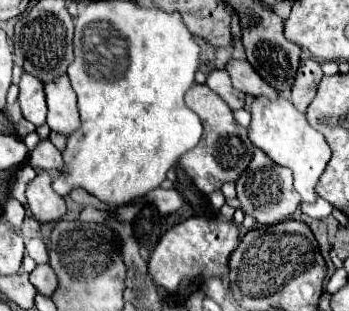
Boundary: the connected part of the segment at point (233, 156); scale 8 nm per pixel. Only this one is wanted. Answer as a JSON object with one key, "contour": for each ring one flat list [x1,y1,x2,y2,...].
{"contour":[[195,83,185,93,185,103,189,109,193,109,199,115,199,119,203,123,203,137,191,151,187,151,179,159,179,165,193,179,197,189,201,193,209,195,215,189,221,189,221,185,225,181,237,181,239,179,239,175,247,169,255,147,247,137,247,129,235,121,233,111,227,107,227,103,219,95,215,95,207,85]]}

